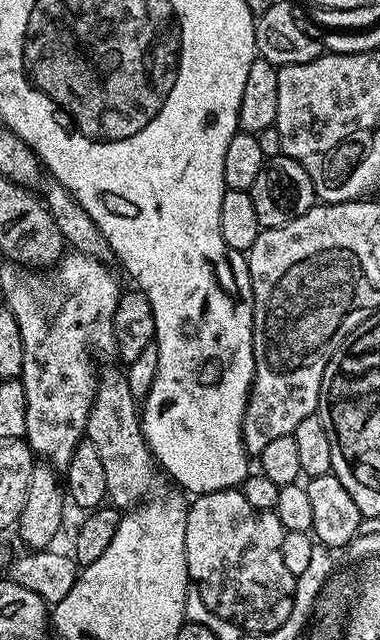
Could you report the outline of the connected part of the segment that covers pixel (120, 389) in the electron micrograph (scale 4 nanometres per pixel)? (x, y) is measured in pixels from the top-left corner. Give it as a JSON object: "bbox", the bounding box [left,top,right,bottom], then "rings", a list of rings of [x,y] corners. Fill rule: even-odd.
{"bbox":[87,370,158,512],"rings":[[[116,370],[103,371],[96,387],[96,399],[90,408],[87,441],[98,448],[102,468],[106,475],[107,501],[121,512],[127,512],[140,505],[149,497],[156,482],[158,463],[152,456],[152,449],[144,439],[144,429],[140,427],[141,411],[138,400],[130,392],[130,384],[123,373]]]}

